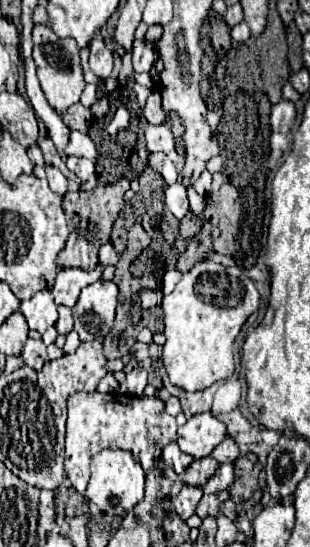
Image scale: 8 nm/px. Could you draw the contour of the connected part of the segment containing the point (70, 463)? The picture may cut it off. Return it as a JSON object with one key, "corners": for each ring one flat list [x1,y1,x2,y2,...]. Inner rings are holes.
{"corners":[[76,392,68,396,68,422,66,422,66,458,64,470,72,488,80,494,90,480,92,450,106,446,112,449,132,450,142,462,144,470,160,458,162,446,176,440,176,420,166,414,164,402,158,396,126,398,124,394,100,394,100,392]]}

